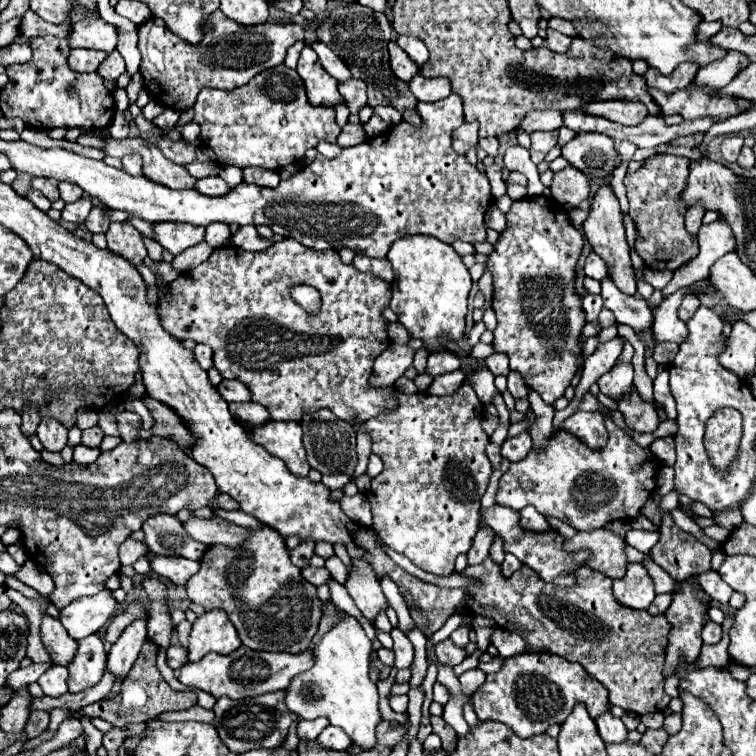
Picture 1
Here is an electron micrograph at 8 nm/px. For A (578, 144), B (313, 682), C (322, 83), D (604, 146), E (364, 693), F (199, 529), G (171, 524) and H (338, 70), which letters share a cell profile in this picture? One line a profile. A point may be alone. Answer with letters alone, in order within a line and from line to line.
A D
B E
C
F
G
H

